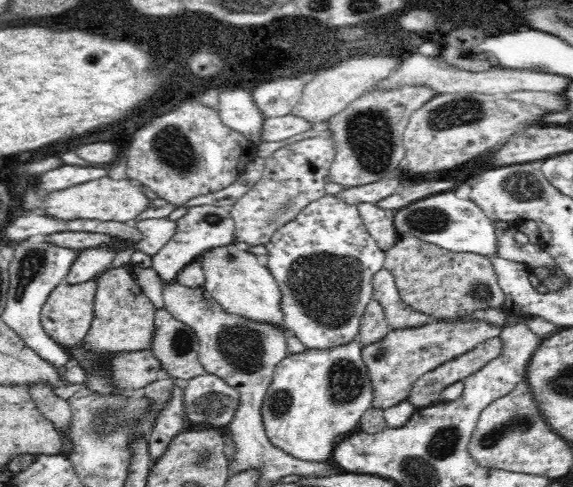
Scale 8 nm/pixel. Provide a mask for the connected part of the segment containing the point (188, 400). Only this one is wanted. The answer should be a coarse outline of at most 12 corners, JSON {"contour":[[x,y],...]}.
{"contour":[[215,374],[183,383],[190,424],[226,429],[238,391]]}

